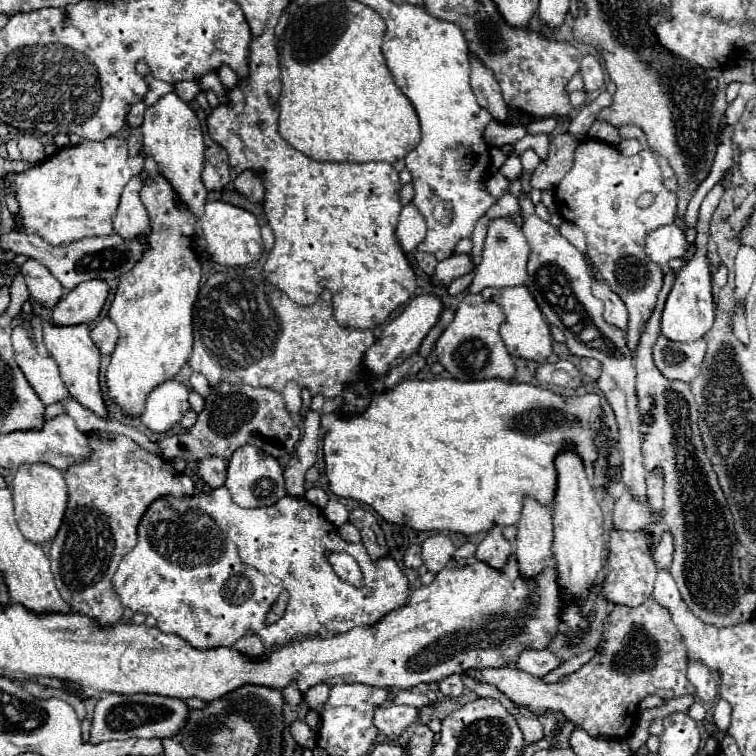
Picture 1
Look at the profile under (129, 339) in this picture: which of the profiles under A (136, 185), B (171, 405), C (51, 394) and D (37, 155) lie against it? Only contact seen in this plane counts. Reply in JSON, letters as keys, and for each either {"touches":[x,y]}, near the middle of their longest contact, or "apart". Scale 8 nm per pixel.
{"A":{"touches":[144,205]},"B":{"touches":[153,389]},"C":"apart","D":"apart"}

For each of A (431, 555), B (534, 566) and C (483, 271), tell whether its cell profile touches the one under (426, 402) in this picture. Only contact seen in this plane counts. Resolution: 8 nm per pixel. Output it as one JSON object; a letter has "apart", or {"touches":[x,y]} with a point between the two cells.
{"A":{"touches":[444,531]},"B":{"touches":[533,499]},"C":"apart"}

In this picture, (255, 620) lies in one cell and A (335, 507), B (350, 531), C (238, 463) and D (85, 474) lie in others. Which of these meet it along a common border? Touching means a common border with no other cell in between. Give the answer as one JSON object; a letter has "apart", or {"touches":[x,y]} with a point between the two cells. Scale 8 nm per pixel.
{"A":{"touches":[328,519]},"B":{"touches":[346,539]},"C":{"touches":[235,501]},"D":{"touches":[137,542]}}

